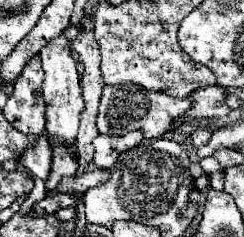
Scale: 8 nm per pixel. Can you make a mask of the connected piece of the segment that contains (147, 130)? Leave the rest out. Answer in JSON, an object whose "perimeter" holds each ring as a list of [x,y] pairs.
{"perimeter":[[[123,84],[123,86],[103,86],[99,114],[97,114],[97,128],[101,134],[109,136],[123,136],[129,130],[141,130],[147,140],[161,138],[165,132],[171,132],[173,122],[183,116],[191,108],[191,100],[173,98],[163,92],[151,92],[143,90],[135,84]]]}

